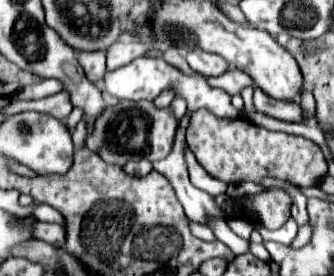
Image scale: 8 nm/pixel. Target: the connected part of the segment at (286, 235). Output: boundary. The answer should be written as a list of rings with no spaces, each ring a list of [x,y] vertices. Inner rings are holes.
[[[289,218],[287,224],[281,230],[275,230],[275,232],[259,230],[259,234],[263,236],[263,240],[273,240],[273,242],[279,242],[279,244],[291,244],[293,238],[295,238],[295,234],[297,234],[297,224]]]

